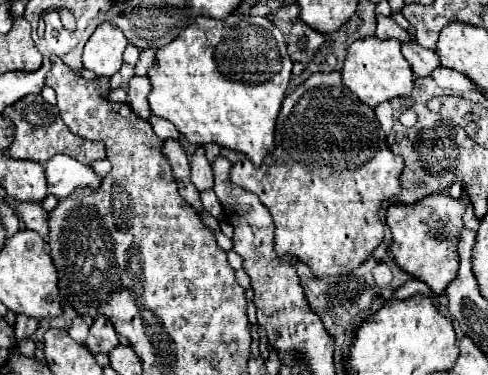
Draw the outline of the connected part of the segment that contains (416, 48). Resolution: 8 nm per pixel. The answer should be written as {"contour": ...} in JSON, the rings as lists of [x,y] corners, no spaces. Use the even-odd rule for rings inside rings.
{"contour":[[[415,40],[405,42],[401,50],[403,50],[403,56],[405,56],[407,62],[411,64],[411,68],[413,68],[413,72],[415,72],[417,78],[427,78],[427,76],[431,76],[431,72],[433,72],[435,68],[441,66],[437,52],[419,46]]]}

